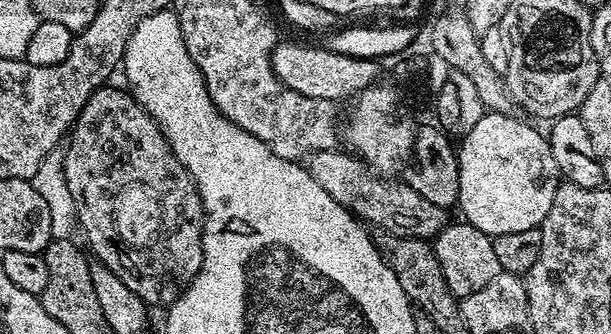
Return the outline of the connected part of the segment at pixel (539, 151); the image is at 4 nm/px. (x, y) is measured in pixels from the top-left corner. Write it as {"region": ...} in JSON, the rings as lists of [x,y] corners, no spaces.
{"region":[[[485,111],[484,116],[463,133],[464,141],[458,144],[458,209],[467,223],[490,237],[539,228],[546,214],[550,214],[550,202],[554,202],[554,194],[562,183],[547,135],[531,128],[529,121],[524,120],[519,120],[516,114]]]}

